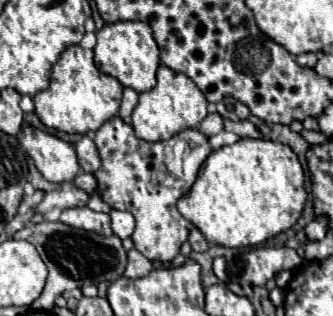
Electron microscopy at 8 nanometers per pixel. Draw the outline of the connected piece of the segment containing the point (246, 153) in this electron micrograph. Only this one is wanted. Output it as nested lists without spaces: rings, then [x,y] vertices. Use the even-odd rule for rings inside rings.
[[[239,139],[207,157],[191,191],[179,199],[177,207],[209,243],[255,247],[291,229],[301,217],[305,201],[305,171],[291,147],[269,139]]]

